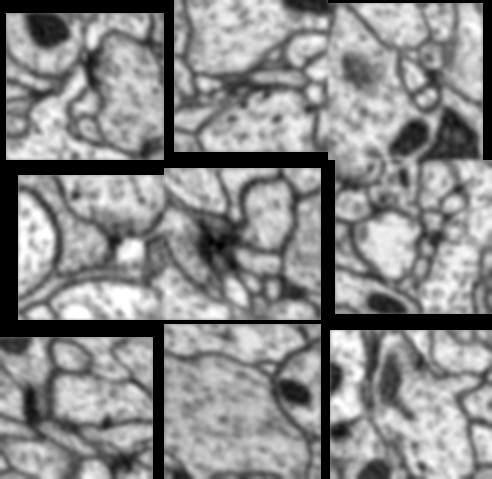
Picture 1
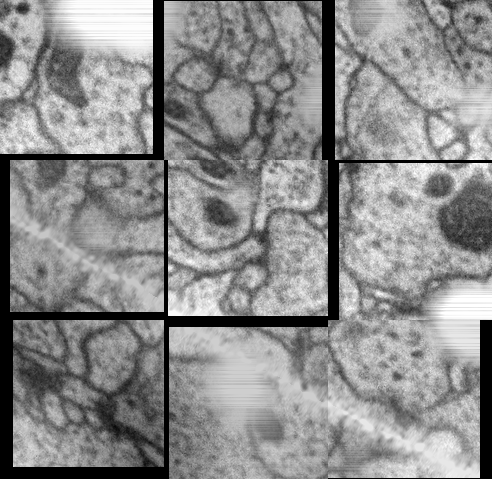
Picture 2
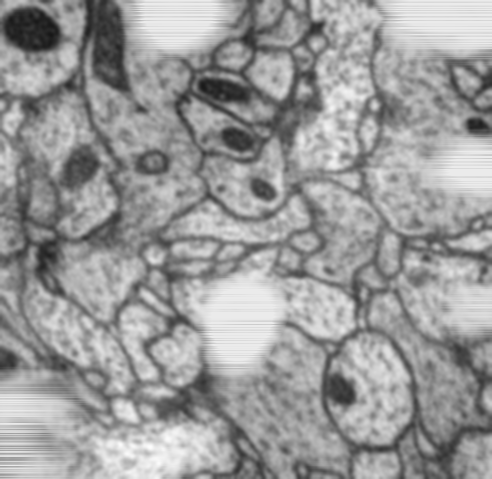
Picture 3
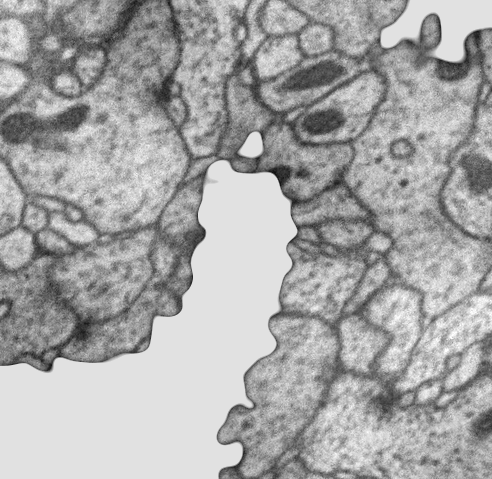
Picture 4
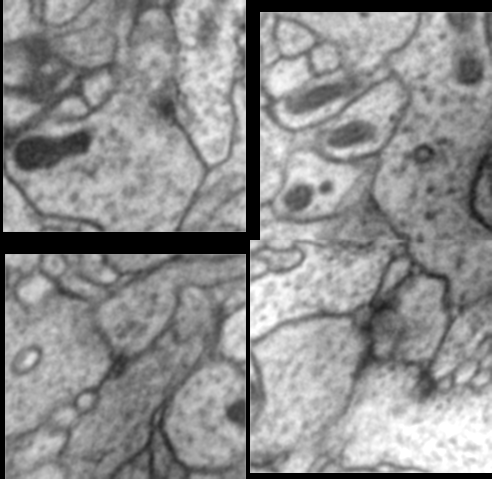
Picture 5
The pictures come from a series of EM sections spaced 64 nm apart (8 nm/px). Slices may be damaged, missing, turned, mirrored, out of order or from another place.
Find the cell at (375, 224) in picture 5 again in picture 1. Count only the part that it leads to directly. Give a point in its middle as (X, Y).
(124, 437)

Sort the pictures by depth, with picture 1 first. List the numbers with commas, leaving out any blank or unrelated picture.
1, 2, 3, 4, 5

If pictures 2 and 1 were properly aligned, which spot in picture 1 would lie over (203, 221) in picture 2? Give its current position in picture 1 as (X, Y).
(38, 36)

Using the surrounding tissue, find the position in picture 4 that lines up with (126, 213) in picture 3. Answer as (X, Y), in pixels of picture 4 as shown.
(425, 205)

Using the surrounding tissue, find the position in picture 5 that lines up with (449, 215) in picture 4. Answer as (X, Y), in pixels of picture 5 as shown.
(477, 217)

